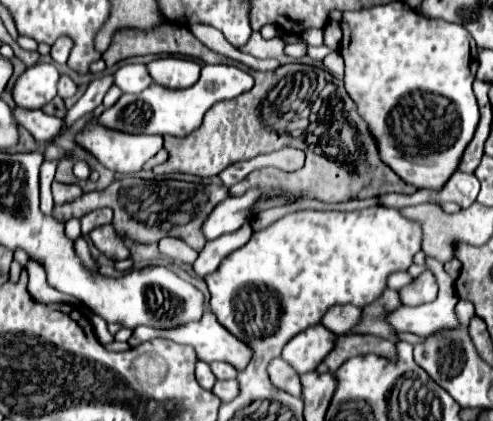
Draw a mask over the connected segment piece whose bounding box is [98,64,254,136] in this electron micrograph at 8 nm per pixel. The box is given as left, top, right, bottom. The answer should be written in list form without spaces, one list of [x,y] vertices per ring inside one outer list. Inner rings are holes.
[[[204,66],[200,80],[184,90],[168,90],[158,84],[150,84],[140,94],[122,94],[120,100],[102,112],[98,122],[110,130],[122,130],[128,134],[160,134],[160,136],[186,136],[202,124],[206,110],[220,102],[234,98],[254,86],[252,76],[242,76],[242,70],[236,66]]]

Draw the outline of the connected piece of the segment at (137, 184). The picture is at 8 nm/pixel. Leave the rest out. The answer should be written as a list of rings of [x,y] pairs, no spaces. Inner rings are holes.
[[[124,176],[122,180],[112,182],[102,192],[88,192],[82,194],[78,200],[70,204],[62,204],[54,208],[54,218],[60,222],[66,222],[70,218],[82,218],[84,214],[96,210],[96,208],[112,208],[114,210],[114,228],[120,234],[128,234],[130,238],[138,242],[158,242],[164,236],[174,236],[184,240],[190,248],[200,252],[206,246],[206,238],[202,234],[202,224],[206,216],[210,216],[212,208],[218,206],[224,198],[244,194],[248,190],[248,178],[232,186],[228,190],[226,186],[216,184],[196,184],[196,182],[178,182],[178,180],[142,180],[134,176]]]

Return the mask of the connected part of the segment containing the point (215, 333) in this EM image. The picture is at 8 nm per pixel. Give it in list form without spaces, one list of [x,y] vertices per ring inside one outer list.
[[[206,310],[202,314],[202,320],[196,320],[196,322],[190,322],[190,324],[182,324],[178,328],[150,328],[150,326],[138,326],[132,334],[132,338],[128,340],[128,344],[134,348],[146,340],[154,340],[154,338],[166,338],[166,340],[172,340],[176,344],[184,344],[184,346],[192,346],[196,350],[196,356],[198,360],[204,360],[204,362],[214,362],[214,360],[222,360],[222,362],[230,362],[236,370],[244,370],[246,364],[250,362],[250,356],[252,356],[252,350],[246,348],[246,344],[242,344],[238,338],[234,338],[226,328],[222,328],[216,320],[216,316]]]

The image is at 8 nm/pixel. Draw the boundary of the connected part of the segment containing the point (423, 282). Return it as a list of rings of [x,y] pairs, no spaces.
[[[426,270],[412,284],[408,284],[400,290],[400,298],[402,298],[404,306],[420,306],[420,304],[434,300],[436,296],[438,296],[438,284],[430,270]]]

